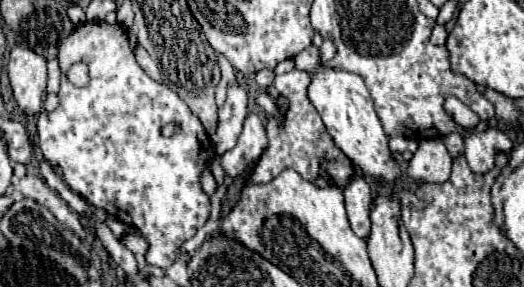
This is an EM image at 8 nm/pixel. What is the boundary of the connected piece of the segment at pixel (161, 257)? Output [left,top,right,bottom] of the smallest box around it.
[38,22,212,268]

